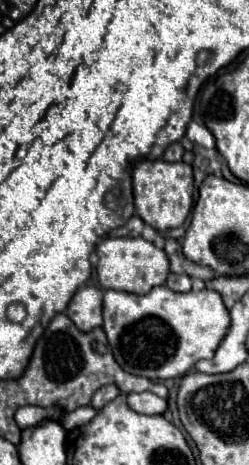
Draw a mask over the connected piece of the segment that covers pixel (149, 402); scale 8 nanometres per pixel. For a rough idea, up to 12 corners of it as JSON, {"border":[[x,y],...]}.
{"border":[[150,391],[128,393],[132,411],[160,415],[166,399]]}

